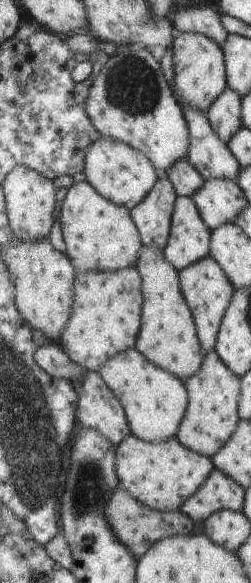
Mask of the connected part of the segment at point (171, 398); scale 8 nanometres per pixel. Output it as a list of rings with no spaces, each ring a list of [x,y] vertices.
[[[136,347],[128,348],[105,362],[99,373],[100,378],[122,404],[132,435],[154,444],[177,436],[188,402],[183,380],[146,360]]]

